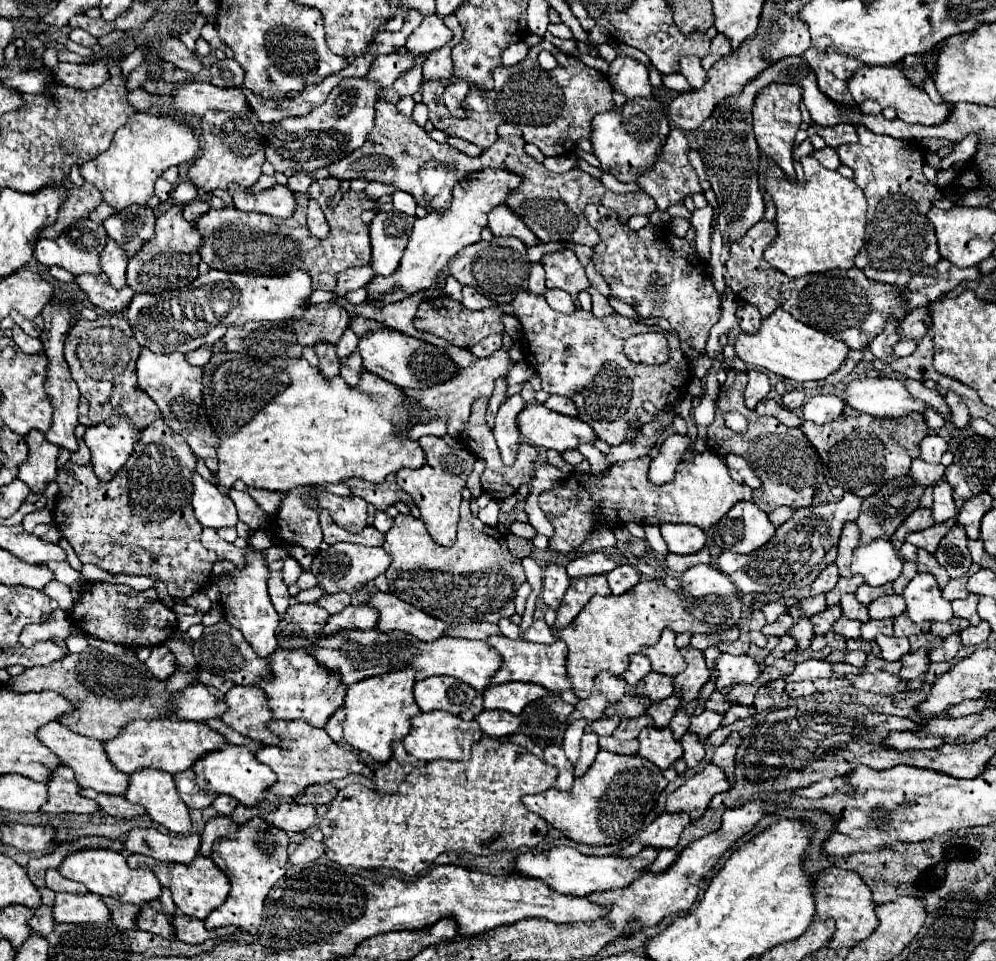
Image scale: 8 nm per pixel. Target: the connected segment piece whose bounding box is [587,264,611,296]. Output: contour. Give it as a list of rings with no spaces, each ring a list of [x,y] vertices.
[[[589,264],[588,267],[591,267],[591,270],[588,268],[587,276],[591,282],[591,285],[597,289],[604,296],[610,296],[610,288],[608,284],[605,282],[604,278],[599,274],[594,267],[594,264]]]

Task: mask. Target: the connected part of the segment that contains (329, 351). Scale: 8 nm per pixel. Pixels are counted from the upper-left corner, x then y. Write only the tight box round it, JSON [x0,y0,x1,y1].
[313,344,339,378]

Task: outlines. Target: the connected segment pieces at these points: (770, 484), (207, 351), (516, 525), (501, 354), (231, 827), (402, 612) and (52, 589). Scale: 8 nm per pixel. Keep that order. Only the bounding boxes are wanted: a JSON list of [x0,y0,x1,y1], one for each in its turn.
[[707,370,825,512],[187,346,213,366],[511,520,537,540],[407,334,513,436],[201,816,239,856],[365,592,449,642],[43,580,73,610]]

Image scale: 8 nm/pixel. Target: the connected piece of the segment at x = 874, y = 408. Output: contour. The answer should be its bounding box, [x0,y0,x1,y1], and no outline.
[841,378,925,418]

